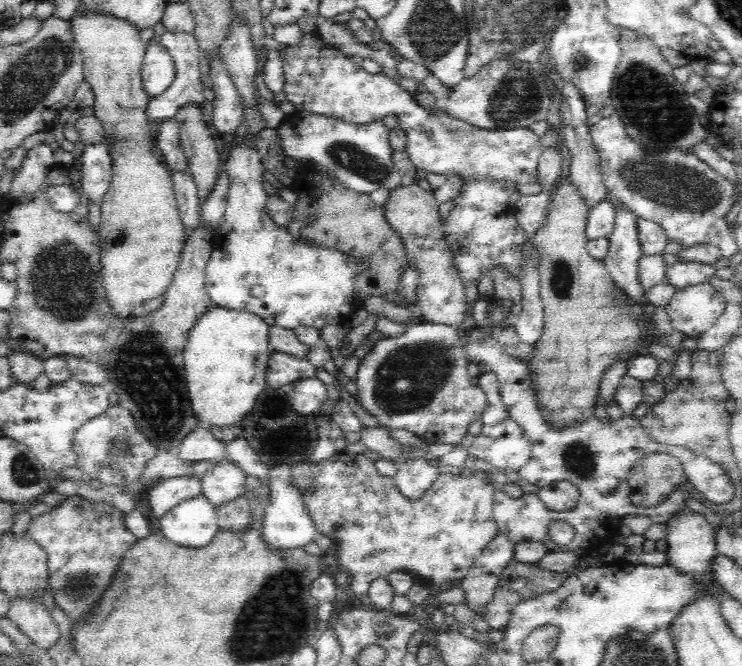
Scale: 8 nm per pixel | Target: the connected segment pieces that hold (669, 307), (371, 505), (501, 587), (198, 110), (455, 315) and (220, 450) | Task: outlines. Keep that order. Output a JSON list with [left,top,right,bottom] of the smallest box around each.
[[664,282,725,338],[293,452,498,597],[484,557,568,630],[175,104,220,204],[383,182,469,328],[178,426,227,463]]

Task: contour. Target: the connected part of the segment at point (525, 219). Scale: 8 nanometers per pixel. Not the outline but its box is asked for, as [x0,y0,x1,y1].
[515,191,551,239]

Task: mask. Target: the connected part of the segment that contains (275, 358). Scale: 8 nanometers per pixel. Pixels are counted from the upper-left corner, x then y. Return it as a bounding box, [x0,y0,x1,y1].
[266,353,318,390]

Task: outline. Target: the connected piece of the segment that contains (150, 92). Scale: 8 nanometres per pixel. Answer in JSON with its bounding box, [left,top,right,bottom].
[142,44,176,97]

